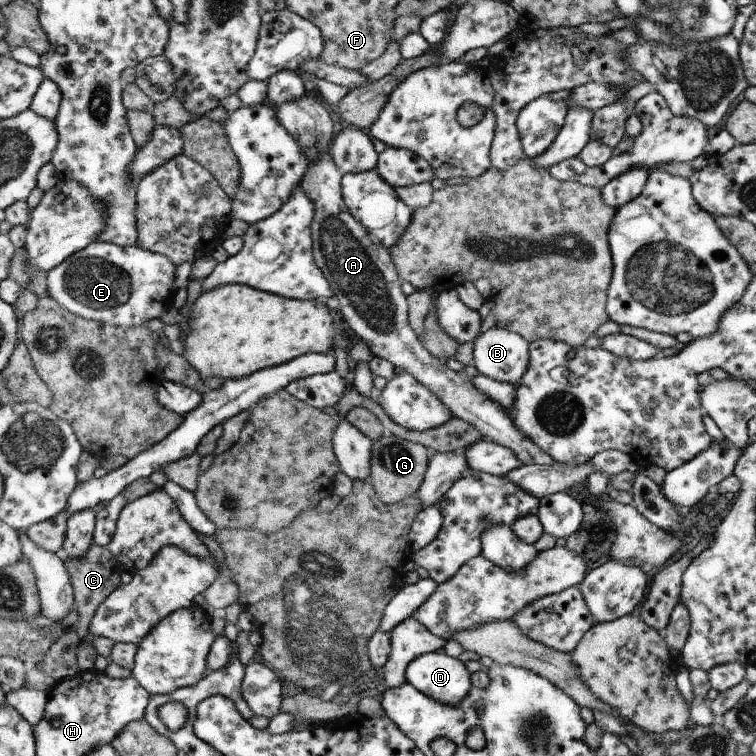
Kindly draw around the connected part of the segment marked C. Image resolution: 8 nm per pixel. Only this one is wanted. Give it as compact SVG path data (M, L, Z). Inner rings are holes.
M95 543L93 547L86 552L82 558L67 558L62 556L64 568L70 576L70 584L74 596L74 609L79 613L77 623L75 625L76 635L82 640L88 634L90 620L100 607L100 604L121 585L121 578L116 572L117 563L109 550L104 546L97 546Z

